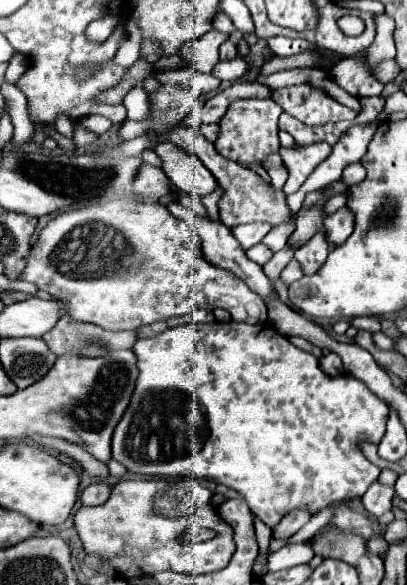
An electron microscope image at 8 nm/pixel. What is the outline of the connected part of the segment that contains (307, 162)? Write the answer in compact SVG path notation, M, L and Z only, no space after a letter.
M313 142L301 148L279 148L279 156L283 158L289 170L289 180L283 186L283 192L285 194L295 192L311 174L311 170L319 162L323 162L329 154L331 154L331 146L327 142Z

